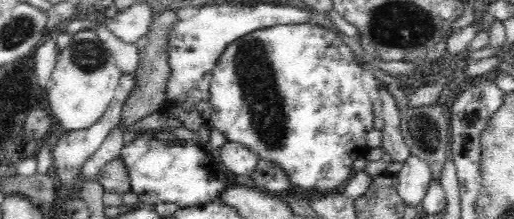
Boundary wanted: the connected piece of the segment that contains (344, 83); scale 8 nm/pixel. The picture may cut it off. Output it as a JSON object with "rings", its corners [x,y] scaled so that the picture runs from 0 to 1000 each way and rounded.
{"rings":[[[586,105],[586,110],[568,110],[568,114],[523,114],[521,132],[496,137],[492,151],[477,155],[475,169],[461,174],[449,205],[438,219],[436,237],[428,247],[428,260],[418,279],[418,301],[412,320],[411,365],[409,365],[409,470],[412,493],[409,571],[424,584],[432,612],[438,621],[442,644],[459,648],[463,658],[473,658],[481,680],[492,685],[492,694],[500,699],[500,712],[512,731],[531,735],[543,753],[547,767],[554,772],[554,790],[562,799],[562,817],[574,831],[574,849],[582,849],[582,858],[589,858],[589,868],[617,868],[621,886],[632,886],[632,877],[644,877],[648,858],[656,858],[656,849],[663,849],[667,840],[667,822],[683,795],[683,740],[691,731],[691,721],[708,721],[718,685],[718,671],[710,658],[710,616],[718,594],[726,584],[726,507],[722,502],[724,466],[718,452],[718,425],[710,416],[706,397],[706,379],[702,374],[700,311],[698,288],[693,274],[687,233],[681,224],[681,201],[675,178],[671,178],[663,155],[648,151],[640,137],[630,132],[619,114],[605,114],[605,105]]]}

